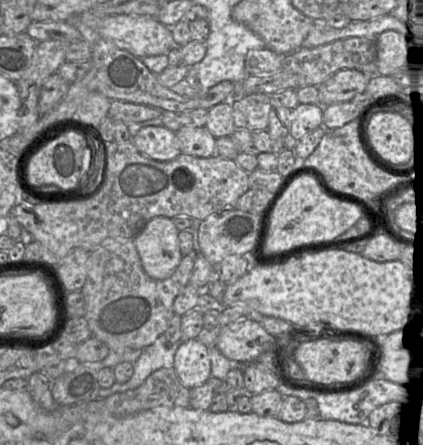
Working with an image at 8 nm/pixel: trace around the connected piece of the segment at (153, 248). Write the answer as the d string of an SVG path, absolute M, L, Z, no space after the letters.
M157 216L133 238L142 267L152 279L165 279L179 266L183 256L178 236L171 218Z

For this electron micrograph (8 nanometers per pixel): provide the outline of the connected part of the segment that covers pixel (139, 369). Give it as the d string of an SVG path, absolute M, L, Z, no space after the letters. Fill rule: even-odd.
M158 337L150 346L143 349L140 357L134 362L132 377L125 383L115 383L108 389L100 388L97 398L133 390L144 383L147 377L161 368L173 367L175 353L183 340L179 343L171 342L169 338Z

